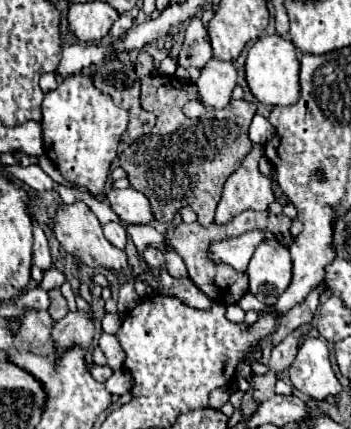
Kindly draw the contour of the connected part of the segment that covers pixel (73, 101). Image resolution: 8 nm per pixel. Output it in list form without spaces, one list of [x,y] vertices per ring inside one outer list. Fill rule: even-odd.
[[[67,76],[53,92],[43,98],[43,148],[67,182],[89,188],[91,194],[105,196],[111,162],[117,156],[121,134],[127,128],[127,112],[93,86],[91,76]]]

